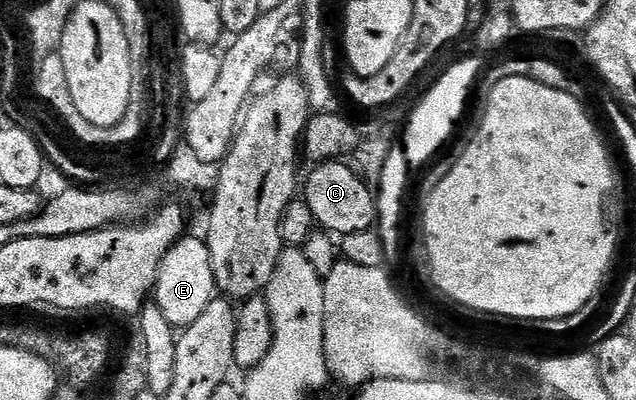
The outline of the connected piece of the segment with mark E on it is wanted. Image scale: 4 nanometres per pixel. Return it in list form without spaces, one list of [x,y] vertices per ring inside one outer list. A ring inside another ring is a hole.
[[[183,236],[177,244],[168,248],[152,291],[152,302],[159,306],[165,320],[174,328],[191,326],[216,296],[212,260],[206,243],[201,237],[190,237]]]

